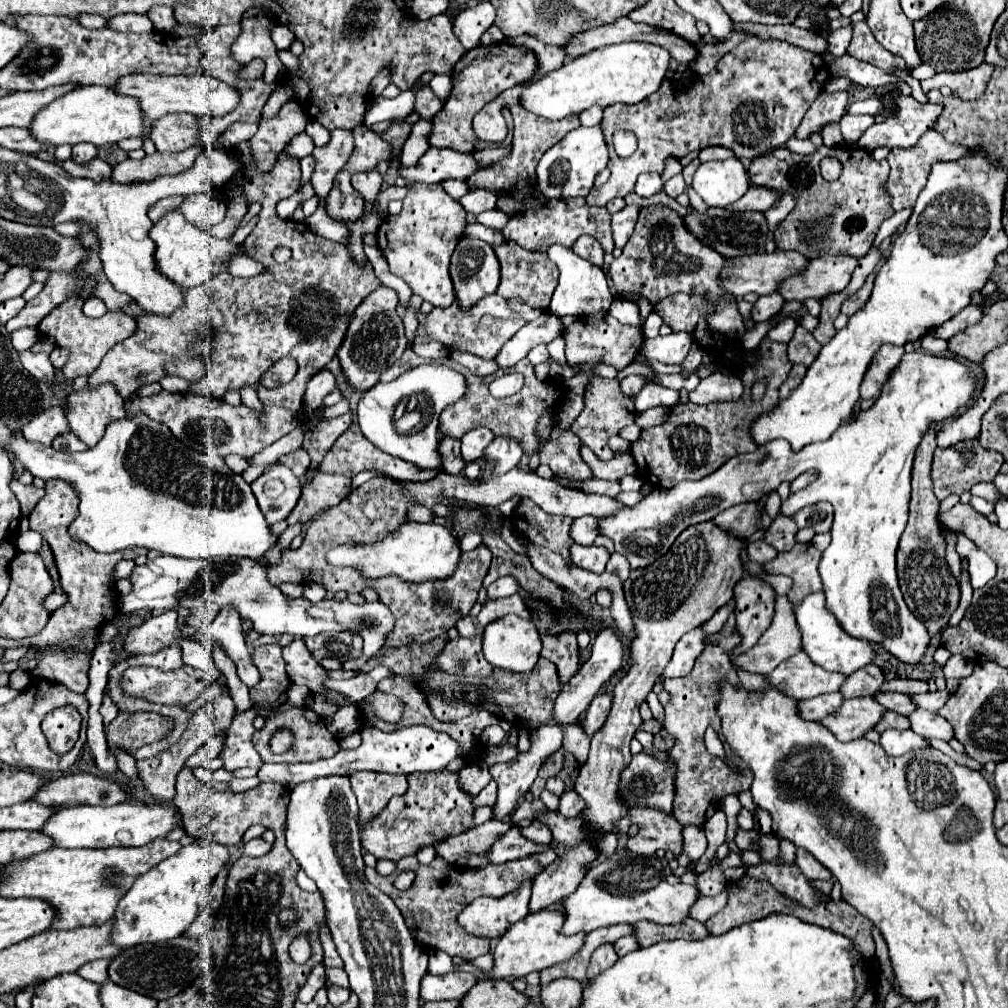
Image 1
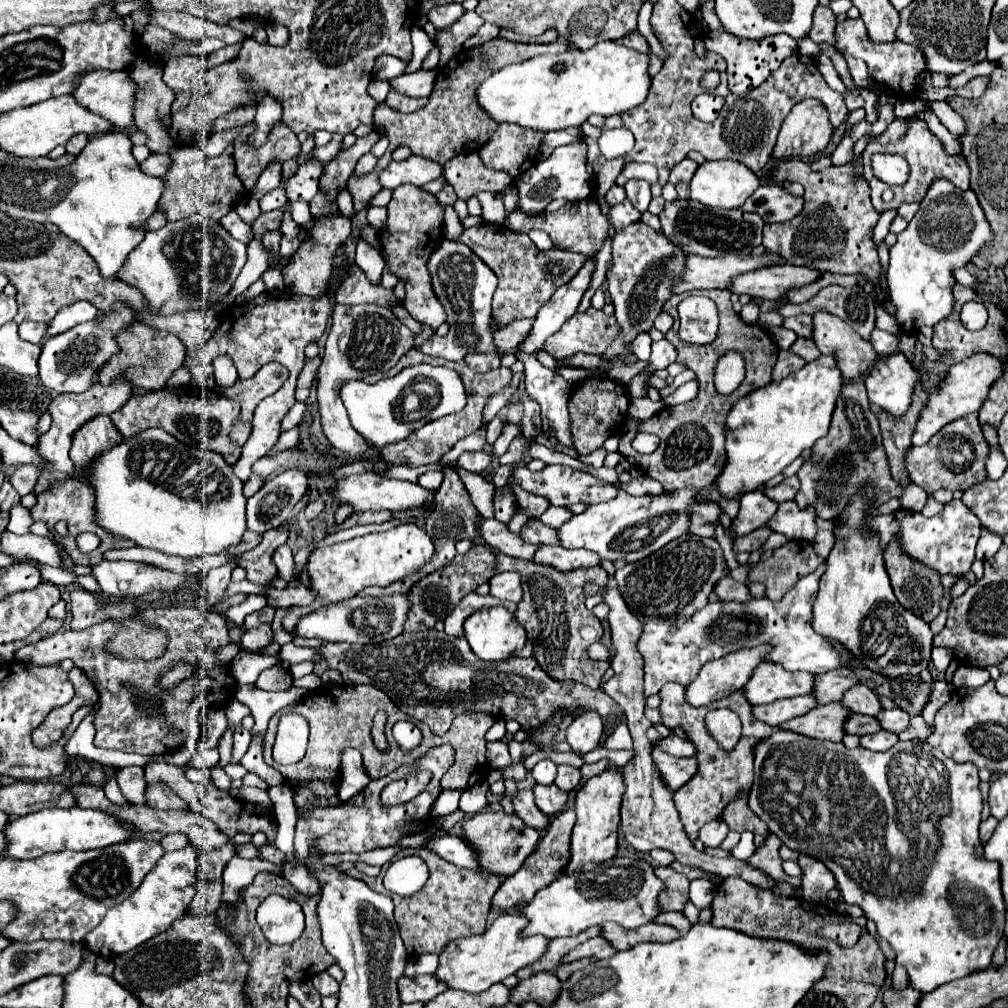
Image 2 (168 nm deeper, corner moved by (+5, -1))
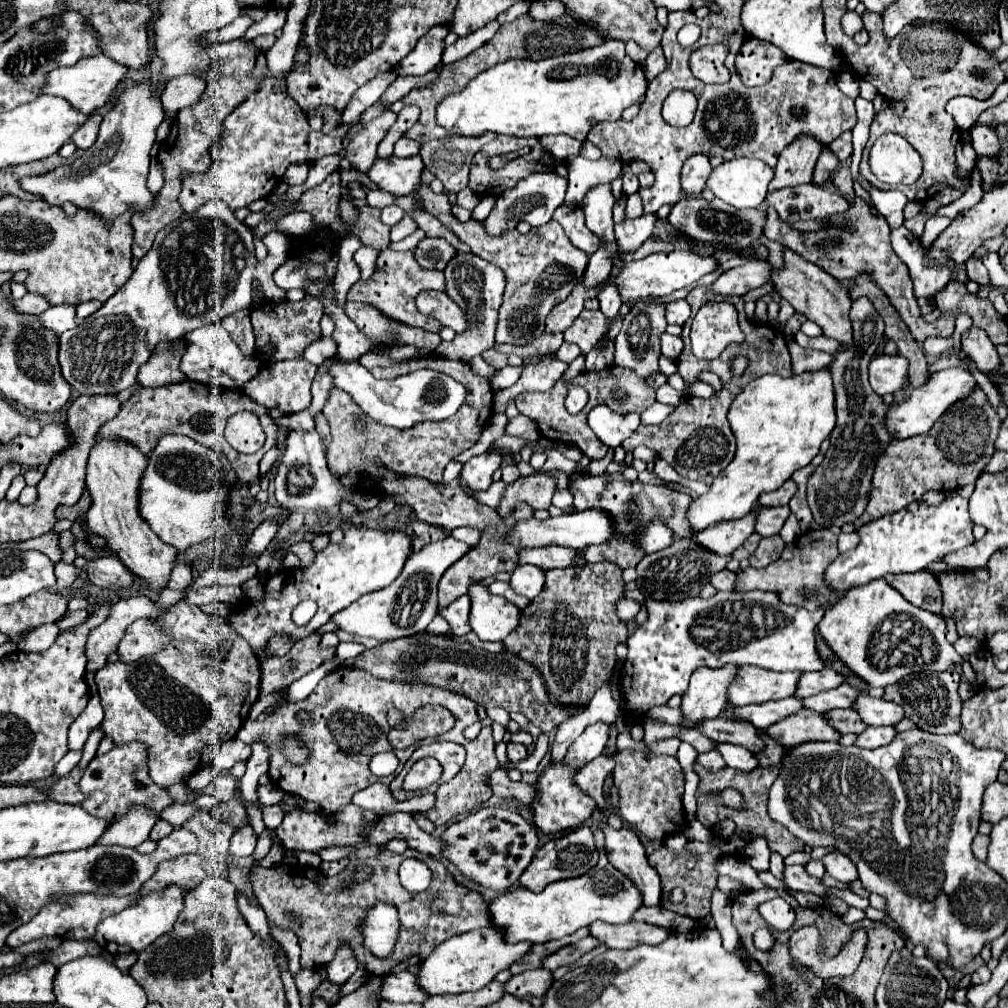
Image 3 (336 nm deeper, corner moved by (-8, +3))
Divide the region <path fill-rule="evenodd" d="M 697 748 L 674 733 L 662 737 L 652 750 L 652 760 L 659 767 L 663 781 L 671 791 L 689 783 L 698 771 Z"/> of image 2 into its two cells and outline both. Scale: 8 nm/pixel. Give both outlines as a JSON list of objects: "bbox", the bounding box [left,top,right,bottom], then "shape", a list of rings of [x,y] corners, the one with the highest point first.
[{"bbox":[654,733,697,757],"shape":[[[674,733],[668,737],[662,737],[656,742],[654,748],[664,749],[664,752],[678,757],[696,757],[697,748],[695,744],[688,740],[683,740]]]},{"bbox":[652,748,698,791],"shape":[[[654,748],[652,760],[659,767],[663,781],[671,791],[677,791],[681,786],[688,784],[698,771],[696,757],[672,756],[664,752],[664,749]]]}]

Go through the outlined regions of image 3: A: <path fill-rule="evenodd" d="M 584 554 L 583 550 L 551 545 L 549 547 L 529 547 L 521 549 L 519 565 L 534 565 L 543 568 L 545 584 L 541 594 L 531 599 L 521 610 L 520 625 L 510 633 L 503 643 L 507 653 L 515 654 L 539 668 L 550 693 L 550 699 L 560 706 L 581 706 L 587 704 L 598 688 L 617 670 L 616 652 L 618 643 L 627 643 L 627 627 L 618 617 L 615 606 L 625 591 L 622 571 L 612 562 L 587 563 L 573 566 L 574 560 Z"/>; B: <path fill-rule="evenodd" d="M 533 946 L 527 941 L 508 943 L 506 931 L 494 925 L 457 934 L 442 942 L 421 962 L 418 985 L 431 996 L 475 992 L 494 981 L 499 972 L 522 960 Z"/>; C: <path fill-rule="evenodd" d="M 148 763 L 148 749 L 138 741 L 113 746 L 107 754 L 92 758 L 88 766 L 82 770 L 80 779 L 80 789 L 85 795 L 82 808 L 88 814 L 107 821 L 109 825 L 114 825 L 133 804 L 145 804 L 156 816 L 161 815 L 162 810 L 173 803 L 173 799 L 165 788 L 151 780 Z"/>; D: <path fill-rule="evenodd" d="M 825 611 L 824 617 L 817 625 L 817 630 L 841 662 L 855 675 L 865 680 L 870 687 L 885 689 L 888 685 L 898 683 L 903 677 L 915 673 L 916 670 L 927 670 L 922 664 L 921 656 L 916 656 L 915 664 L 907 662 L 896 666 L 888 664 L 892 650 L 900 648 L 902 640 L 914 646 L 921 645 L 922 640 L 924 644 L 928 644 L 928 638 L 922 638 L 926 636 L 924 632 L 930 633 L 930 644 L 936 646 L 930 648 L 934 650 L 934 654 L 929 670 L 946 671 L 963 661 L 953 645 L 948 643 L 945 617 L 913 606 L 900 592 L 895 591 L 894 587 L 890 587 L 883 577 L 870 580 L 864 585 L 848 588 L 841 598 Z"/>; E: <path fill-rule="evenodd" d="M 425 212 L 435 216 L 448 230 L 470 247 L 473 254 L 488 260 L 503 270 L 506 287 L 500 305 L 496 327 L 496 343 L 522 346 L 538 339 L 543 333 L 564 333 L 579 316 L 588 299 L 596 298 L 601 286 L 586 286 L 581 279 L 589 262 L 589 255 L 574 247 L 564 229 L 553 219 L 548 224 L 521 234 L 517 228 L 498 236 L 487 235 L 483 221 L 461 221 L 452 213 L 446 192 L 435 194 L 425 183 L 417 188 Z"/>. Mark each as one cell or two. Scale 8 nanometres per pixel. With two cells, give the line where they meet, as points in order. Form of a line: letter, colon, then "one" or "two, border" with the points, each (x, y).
A: two, border (572, 566), (549, 568), (544, 571)
B: one
C: one
D: one
E: two, border (580, 282), (545, 316), (545, 332)

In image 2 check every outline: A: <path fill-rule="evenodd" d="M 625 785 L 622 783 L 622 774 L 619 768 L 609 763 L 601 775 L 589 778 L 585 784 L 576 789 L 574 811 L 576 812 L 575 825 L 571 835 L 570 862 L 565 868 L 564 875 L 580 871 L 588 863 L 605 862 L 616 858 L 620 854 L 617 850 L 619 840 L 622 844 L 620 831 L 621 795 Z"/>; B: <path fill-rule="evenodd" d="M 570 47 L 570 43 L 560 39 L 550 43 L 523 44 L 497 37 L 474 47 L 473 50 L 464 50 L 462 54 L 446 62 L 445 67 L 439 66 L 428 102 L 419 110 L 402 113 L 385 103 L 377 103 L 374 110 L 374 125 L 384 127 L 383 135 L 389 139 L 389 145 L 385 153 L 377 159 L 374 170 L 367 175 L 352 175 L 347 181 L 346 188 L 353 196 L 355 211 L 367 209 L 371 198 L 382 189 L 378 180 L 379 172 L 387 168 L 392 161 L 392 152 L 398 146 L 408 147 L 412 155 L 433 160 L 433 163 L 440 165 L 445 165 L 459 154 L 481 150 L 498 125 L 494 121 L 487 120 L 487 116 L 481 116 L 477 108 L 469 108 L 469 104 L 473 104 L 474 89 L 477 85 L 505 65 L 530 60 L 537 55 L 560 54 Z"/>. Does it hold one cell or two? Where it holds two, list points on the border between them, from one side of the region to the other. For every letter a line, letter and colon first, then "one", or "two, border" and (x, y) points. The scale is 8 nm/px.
A: one
B: one

